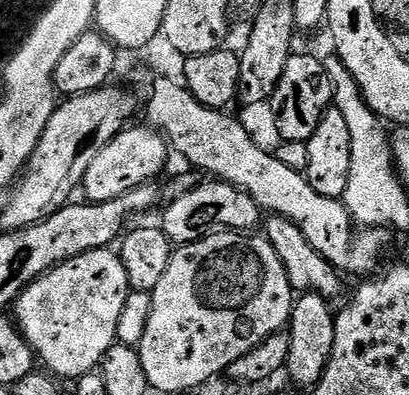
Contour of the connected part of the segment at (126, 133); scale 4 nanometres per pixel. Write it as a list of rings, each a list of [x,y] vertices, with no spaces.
[[[133,124],[120,130],[111,144],[107,144],[107,148],[103,148],[103,152],[91,160],[91,168],[87,168],[83,183],[84,197],[90,202],[106,202],[131,192],[131,188],[150,185],[154,181],[153,177],[164,168],[169,154],[171,155],[171,147],[166,137],[156,128]]]

